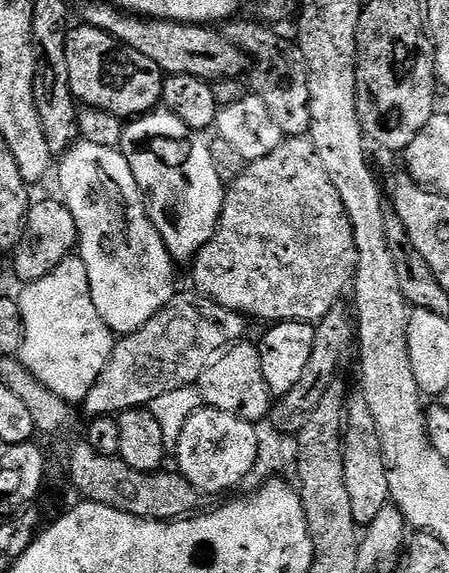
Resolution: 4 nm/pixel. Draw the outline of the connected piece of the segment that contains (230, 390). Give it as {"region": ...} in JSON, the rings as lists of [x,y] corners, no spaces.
{"region":[[[238,343],[230,345],[201,376],[199,388],[204,404],[211,409],[227,411],[244,421],[261,423],[271,413],[271,394],[263,379],[261,350],[256,344]]]}

